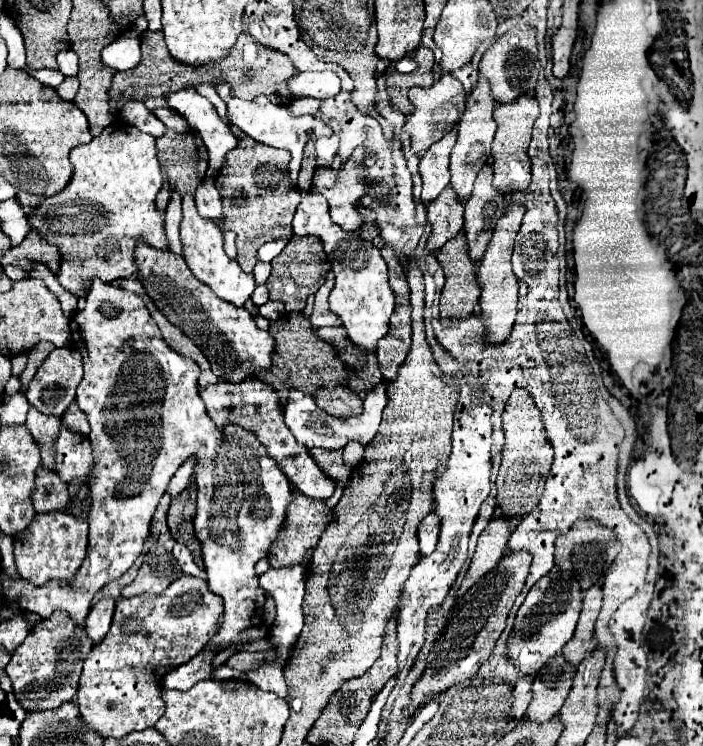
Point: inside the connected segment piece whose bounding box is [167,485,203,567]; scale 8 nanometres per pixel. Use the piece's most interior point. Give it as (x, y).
(180, 518)

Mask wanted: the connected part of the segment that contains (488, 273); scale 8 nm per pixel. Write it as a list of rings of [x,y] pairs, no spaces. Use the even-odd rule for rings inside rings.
[[[511,203],[505,211],[503,217],[497,221],[493,237],[487,245],[487,251],[479,263],[479,283],[481,283],[481,319],[487,325],[487,343],[489,345],[499,345],[505,341],[513,329],[515,315],[517,315],[517,277],[511,269],[511,253],[513,253],[513,241],[515,235],[521,227],[521,219],[525,215],[525,205],[523,203]]]

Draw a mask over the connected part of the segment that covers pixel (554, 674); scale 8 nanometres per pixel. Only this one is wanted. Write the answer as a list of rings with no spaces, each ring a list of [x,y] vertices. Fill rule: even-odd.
[[[555,655],[545,663],[545,669],[537,671],[533,681],[533,701],[527,709],[525,719],[529,721],[547,721],[553,719],[563,707],[571,687],[577,667],[571,665],[563,655]]]

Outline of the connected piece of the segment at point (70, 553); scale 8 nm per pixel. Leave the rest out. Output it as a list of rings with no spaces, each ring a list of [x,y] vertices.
[[[69,511],[37,513],[29,527],[13,537],[14,559],[19,575],[33,585],[43,585],[51,579],[73,579],[87,555],[87,529],[87,521],[71,515]]]

